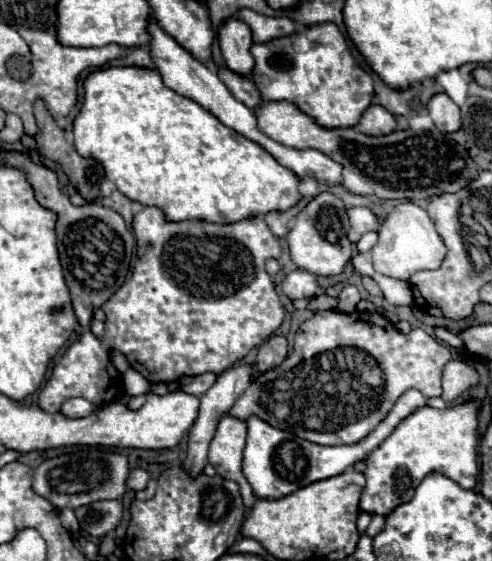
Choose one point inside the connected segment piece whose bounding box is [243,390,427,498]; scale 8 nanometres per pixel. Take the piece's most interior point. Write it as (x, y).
(276, 463)

